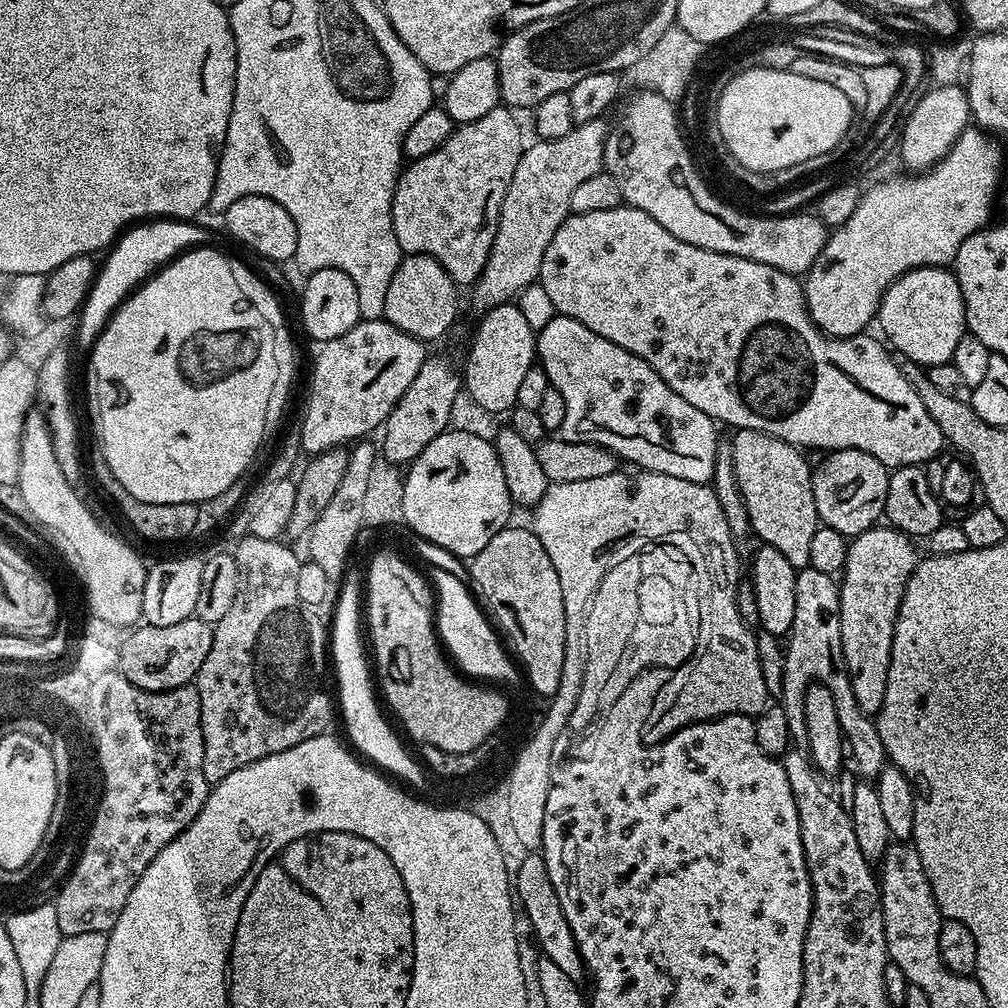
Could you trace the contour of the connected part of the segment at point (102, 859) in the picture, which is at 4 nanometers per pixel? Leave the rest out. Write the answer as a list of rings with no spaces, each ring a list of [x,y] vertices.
[[[112,670],[112,672],[100,672],[97,676],[96,674],[93,675],[88,689],[91,691],[89,707],[92,707],[93,728],[96,728],[96,737],[100,744],[100,756],[103,761],[104,775],[107,777],[107,796],[104,798],[103,807],[100,808],[100,819],[96,820],[93,828],[87,829],[85,836],[88,837],[84,840],[84,849],[78,852],[78,855],[75,857],[74,863],[70,868],[72,873],[69,871],[63,877],[62,883],[59,885],[61,887],[60,893],[54,897],[54,903],[57,908],[58,927],[63,937],[76,934],[98,934],[99,932],[107,934],[111,932],[114,922],[118,922],[118,914],[122,914],[122,906],[126,906],[126,898],[130,898],[130,890],[134,890],[134,886],[138,882],[138,878],[142,878],[146,866],[150,866],[150,862],[154,862],[157,854],[179,832],[186,830],[186,826],[190,826],[190,822],[194,822],[198,810],[202,810],[202,806],[206,802],[210,791],[208,779],[206,779],[202,770],[202,758],[204,757],[202,714],[200,713],[198,690],[195,686],[171,688],[165,692],[151,692],[150,690],[142,690],[138,686],[134,686],[118,670]]]

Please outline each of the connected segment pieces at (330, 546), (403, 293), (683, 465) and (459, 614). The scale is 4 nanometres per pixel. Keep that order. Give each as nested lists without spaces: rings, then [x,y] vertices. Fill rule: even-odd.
[[[364,438],[351,445],[346,475],[338,485],[334,498],[330,498],[326,510],[322,510],[322,514],[318,514],[318,522],[314,522],[314,526],[308,531],[306,537],[307,555],[318,566],[322,566],[322,570],[330,582],[344,580],[346,575],[344,559],[347,558],[348,551],[355,546],[356,539],[360,536],[360,530],[362,531],[365,527],[362,518],[362,502],[365,501],[366,486],[370,486],[370,474],[378,466],[378,448],[375,443],[372,445],[370,441],[371,439]]]
[[[405,255],[398,270],[394,270],[394,278],[390,278],[383,319],[414,338],[431,342],[451,330],[456,320],[456,307],[460,304],[456,292],[458,286],[450,274],[446,274],[443,266],[432,256]]]
[[[559,314],[550,322],[546,322],[544,328],[539,329],[536,337],[536,354],[539,367],[543,368],[548,376],[549,385],[556,388],[558,394],[562,394],[562,402],[566,402],[566,418],[560,427],[563,439],[570,442],[590,442],[603,448],[609,448],[611,452],[616,453],[621,461],[629,460],[630,463],[637,464],[635,466],[637,469],[646,472],[670,474],[670,478],[686,478],[686,482],[694,482],[695,484],[708,484],[711,481],[718,449],[717,425],[709,416],[702,414],[702,410],[690,406],[690,402],[686,402],[686,398],[674,394],[674,390],[670,390],[670,386],[666,386],[666,382],[662,382],[662,378],[645,360],[638,358],[630,350],[622,350],[622,346],[614,346],[614,342],[610,342],[610,338],[602,338],[602,334],[594,334],[594,330],[586,330],[586,326],[582,326],[582,322],[574,322],[574,318]]]
[[[434,568],[430,572],[436,590],[434,600],[434,623],[437,635],[457,667],[469,677],[499,684],[514,684],[520,680],[520,670],[509,653],[503,650],[485,611],[477,602],[471,589],[452,572],[444,568]]]

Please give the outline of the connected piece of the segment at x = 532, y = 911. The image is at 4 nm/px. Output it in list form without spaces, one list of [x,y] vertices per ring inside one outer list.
[[[530,854],[523,859],[522,866],[514,874],[514,896],[522,909],[523,919],[525,916],[532,923],[536,944],[541,948],[539,951],[548,956],[550,962],[557,964],[570,979],[577,982],[583,981],[586,969],[580,953],[580,945],[577,944],[570,930],[570,922],[566,922],[562,902],[558,902],[558,890],[554,890],[554,882],[550,882],[550,870],[546,870],[543,855]]]

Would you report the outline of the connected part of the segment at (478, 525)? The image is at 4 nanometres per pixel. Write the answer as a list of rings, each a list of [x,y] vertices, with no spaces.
[[[447,430],[407,465],[402,490],[403,523],[452,556],[476,556],[494,534],[509,527],[512,511],[502,462],[498,462],[496,445],[491,440]]]

